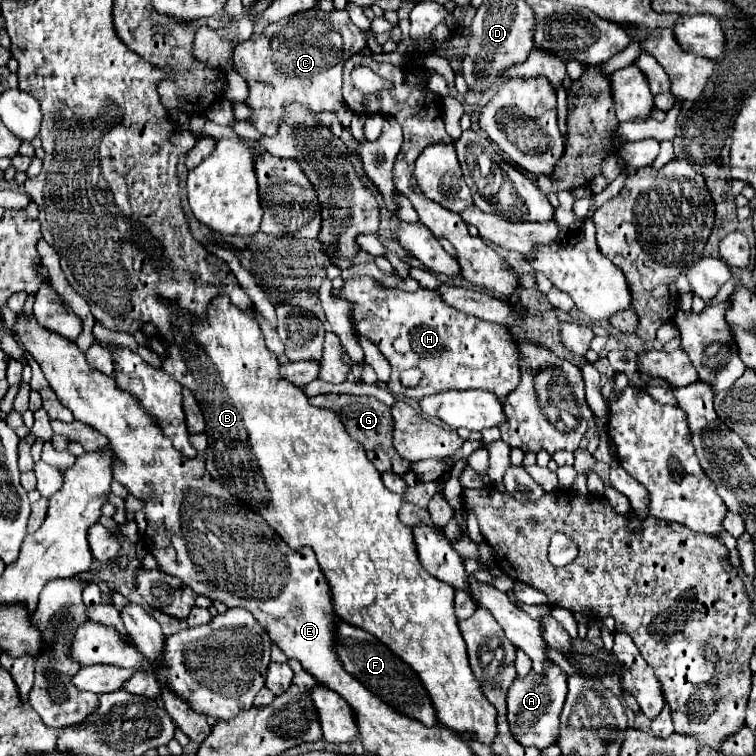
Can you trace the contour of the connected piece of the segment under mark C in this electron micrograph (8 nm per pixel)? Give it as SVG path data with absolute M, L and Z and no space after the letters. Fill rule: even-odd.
M306 10L306 12L298 12L290 18L282 18L282 22L272 22L270 26L266 26L266 30L262 34L252 34L246 42L238 44L238 48L234 48L234 70L248 82L248 88L250 88L250 96L246 100L246 104L252 108L252 116L250 116L250 124L264 136L274 136L276 134L276 126L278 122L282 120L282 112L284 112L284 104L290 104L290 102L300 102L300 104L306 104L310 110L314 112L324 112L324 110L340 110L344 106L342 102L342 66L344 62L348 60L348 56L354 56L356 52L364 50L366 48L366 32L360 30L358 26L352 24L350 16L346 10L334 10L334 12L324 12L324 10Z

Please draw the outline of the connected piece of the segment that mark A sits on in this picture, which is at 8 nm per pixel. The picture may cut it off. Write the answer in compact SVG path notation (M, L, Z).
M552 666L546 676L536 676L534 672L530 672L524 680L516 678L514 684L508 690L508 724L510 724L510 732L514 734L514 738L530 748L546 748L550 744L556 742L558 736L558 726L560 726L560 712L566 700L566 674L562 674L560 666Z

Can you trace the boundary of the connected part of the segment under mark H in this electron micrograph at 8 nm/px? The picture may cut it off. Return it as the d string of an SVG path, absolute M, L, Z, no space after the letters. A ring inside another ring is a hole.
M368 276L348 278L346 286L340 292L334 290L334 294L350 300L354 304L354 310L352 310L354 330L360 332L362 336L370 338L378 346L378 350L384 354L384 358L390 362L392 374L390 374L388 388L392 394L420 400L420 398L450 392L450 390L482 388L482 390L494 392L502 400L502 398L506 398L506 394L510 394L510 390L516 390L516 386L520 382L518 344L508 326L486 322L472 314L464 314L464 312L456 310L454 306L448 306L442 300L442 296L436 294L436 290L418 288L416 292L406 292L400 288L382 288ZM410 368L418 368L422 372L422 380L414 388L404 386L400 382L400 374Z

